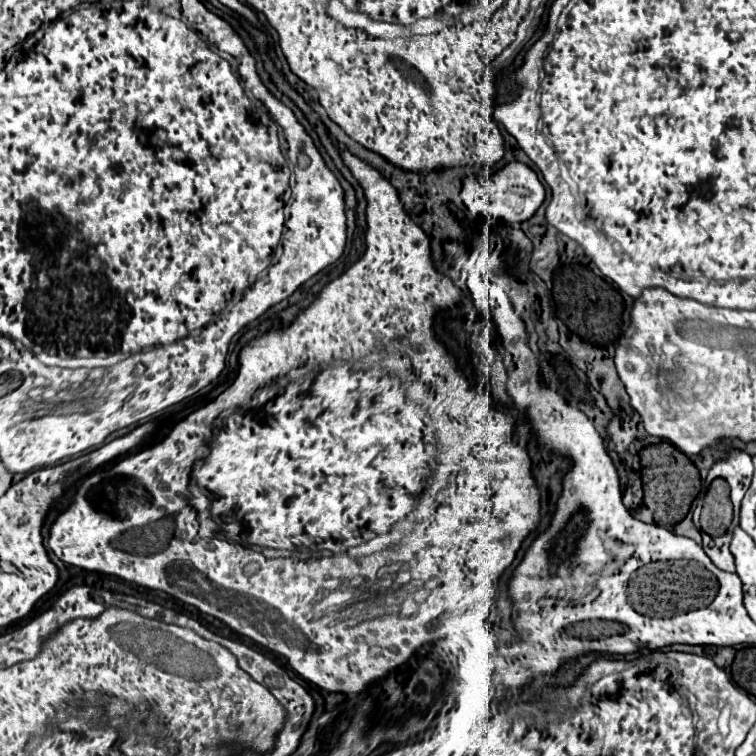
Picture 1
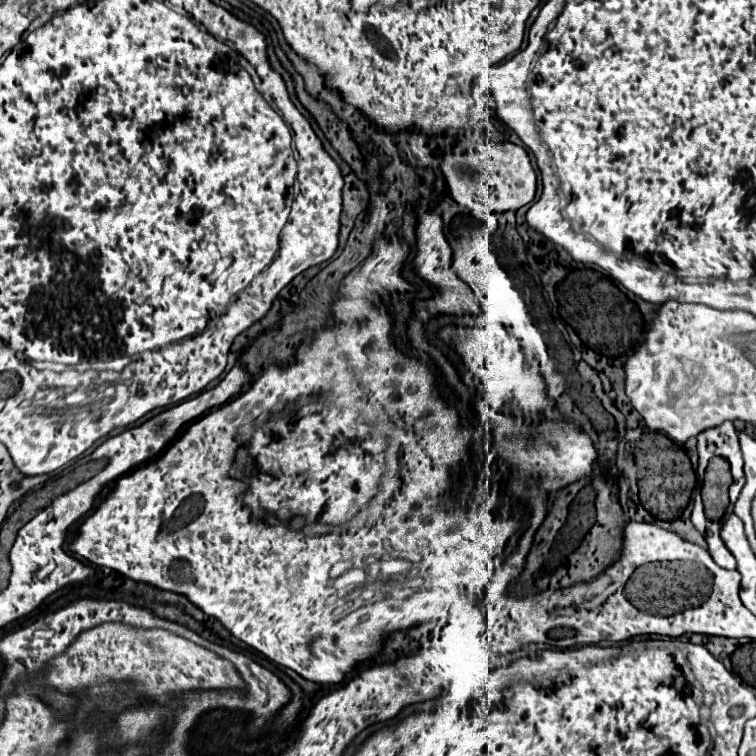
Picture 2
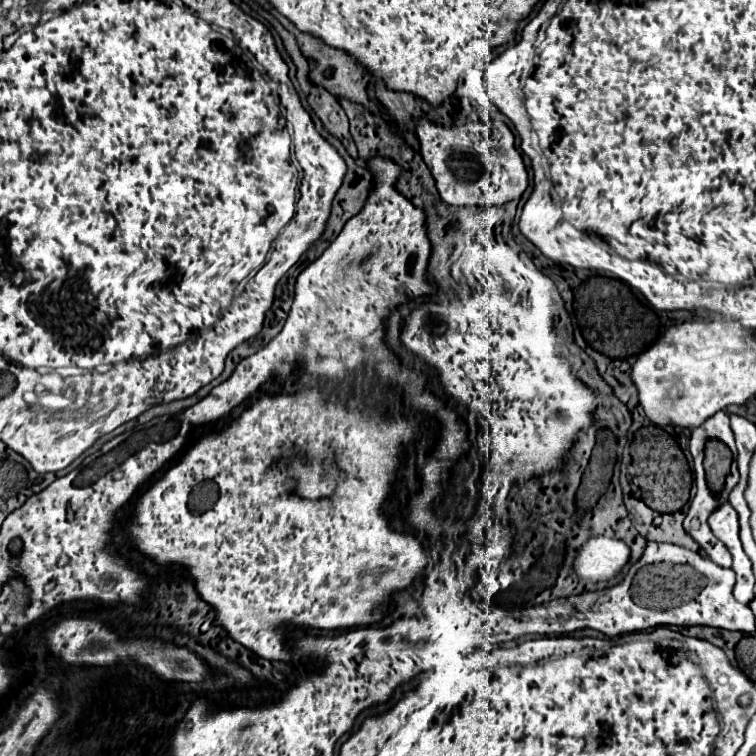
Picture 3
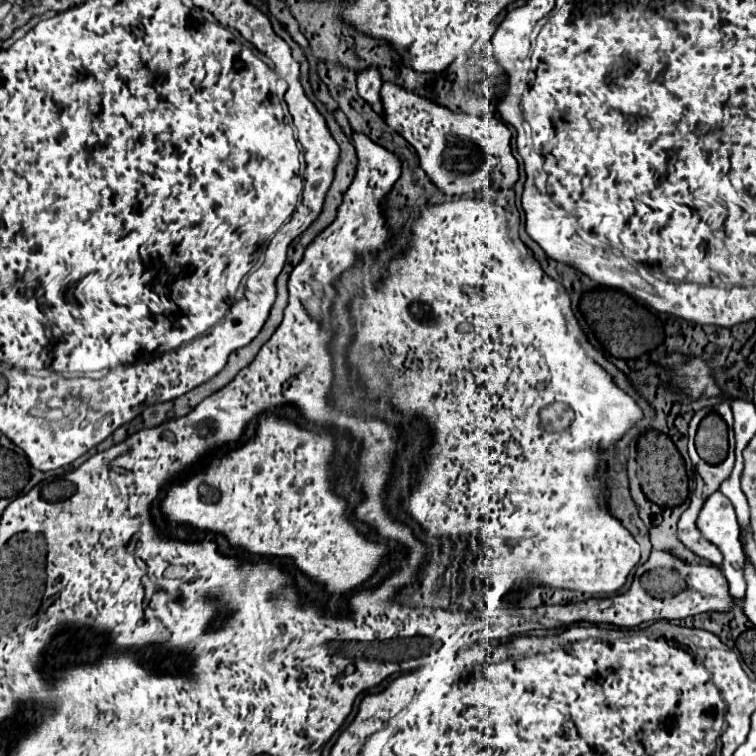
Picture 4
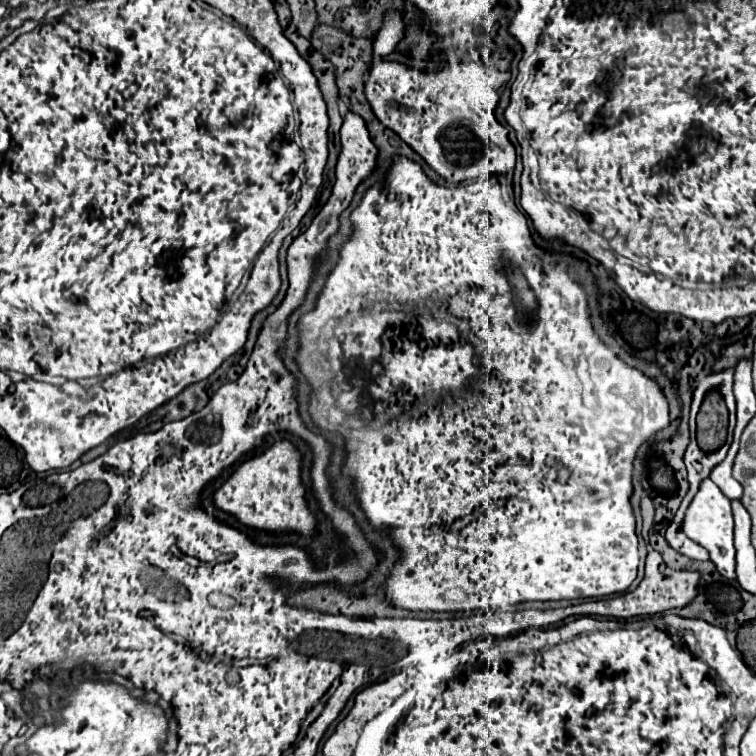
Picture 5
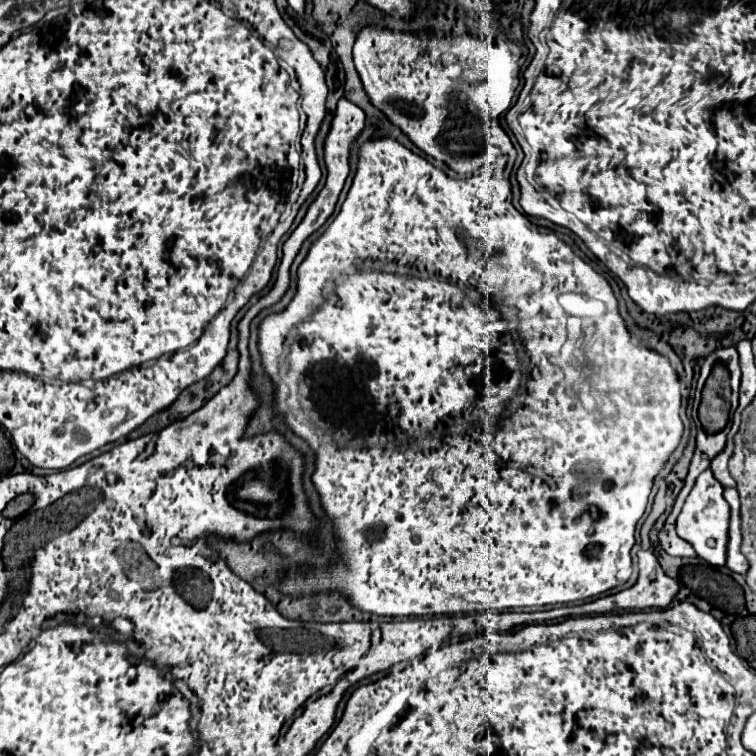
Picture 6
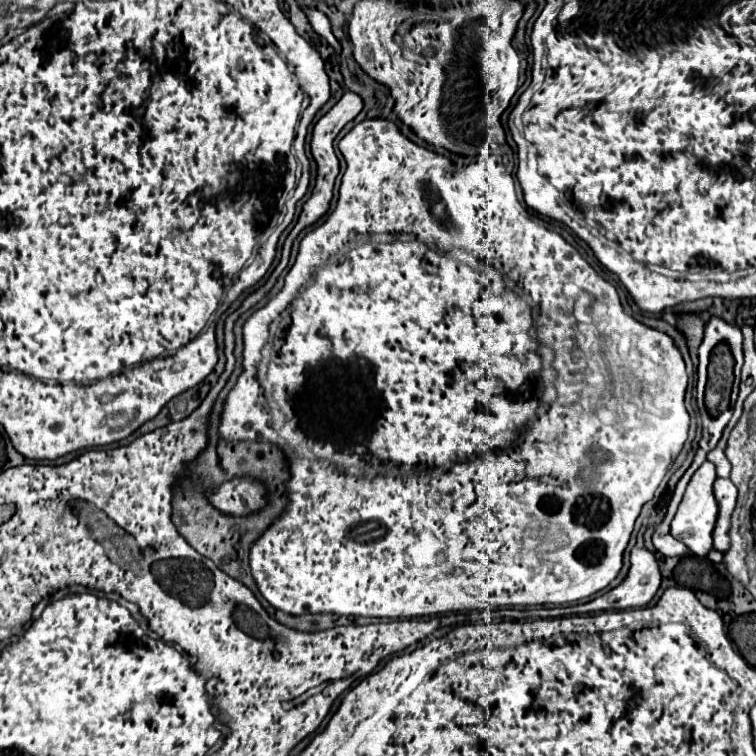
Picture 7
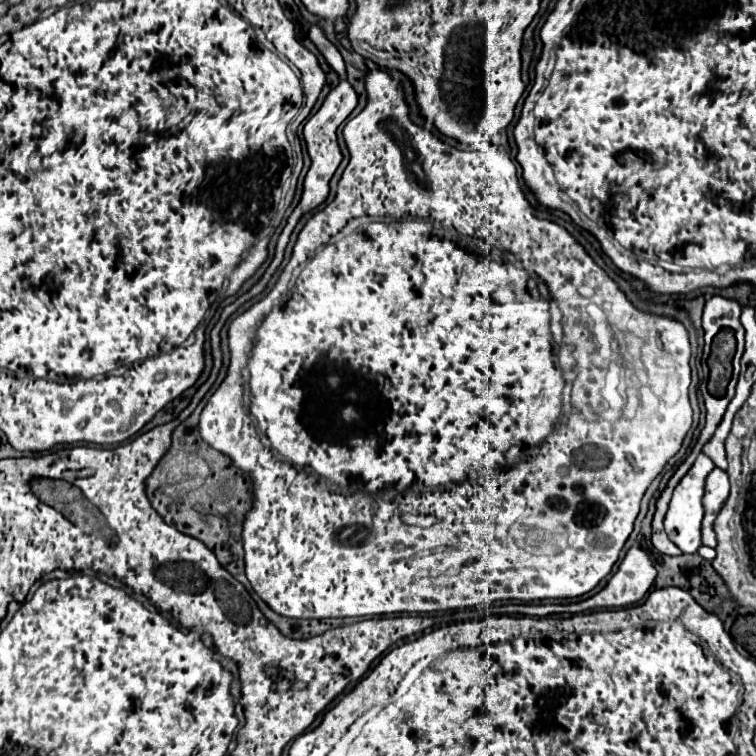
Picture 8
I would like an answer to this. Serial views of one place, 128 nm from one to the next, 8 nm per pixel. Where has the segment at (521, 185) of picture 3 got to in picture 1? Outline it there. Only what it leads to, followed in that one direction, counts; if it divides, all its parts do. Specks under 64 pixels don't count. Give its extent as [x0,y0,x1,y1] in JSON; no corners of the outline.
[462,162,546,224]

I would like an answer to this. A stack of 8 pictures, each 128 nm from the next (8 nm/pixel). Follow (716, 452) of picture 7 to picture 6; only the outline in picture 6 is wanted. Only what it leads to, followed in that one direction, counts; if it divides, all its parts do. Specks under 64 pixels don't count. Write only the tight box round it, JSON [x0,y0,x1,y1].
[710,446,736,488]

